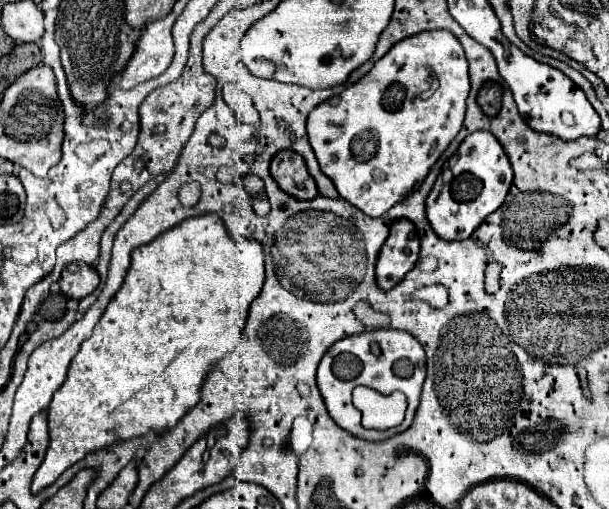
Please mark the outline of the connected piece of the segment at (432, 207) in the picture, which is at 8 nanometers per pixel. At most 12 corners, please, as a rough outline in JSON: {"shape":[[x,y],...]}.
{"shape":[[489,131],[463,139],[427,219],[463,241],[501,207],[513,169]]}

